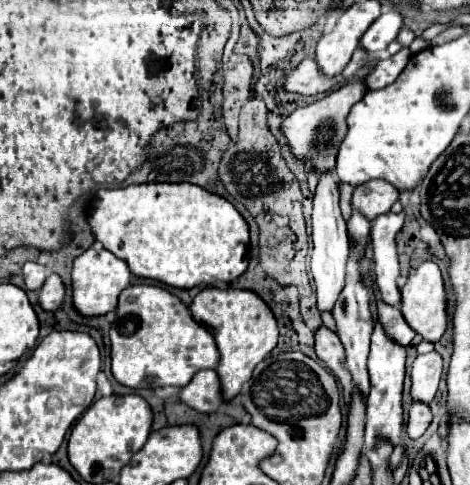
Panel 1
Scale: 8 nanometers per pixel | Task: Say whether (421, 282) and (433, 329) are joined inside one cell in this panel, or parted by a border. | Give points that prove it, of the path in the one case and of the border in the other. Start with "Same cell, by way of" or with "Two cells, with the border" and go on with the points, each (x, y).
Same cell, by way of (431, 306)

